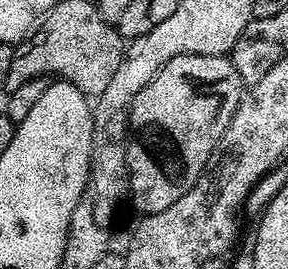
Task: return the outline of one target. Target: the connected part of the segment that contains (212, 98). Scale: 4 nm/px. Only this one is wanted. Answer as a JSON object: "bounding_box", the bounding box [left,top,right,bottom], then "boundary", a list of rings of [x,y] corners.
{"bounding_box":[128,55,243,216],"boundary":[[[224,55],[171,57],[129,106],[128,198],[142,216],[163,213],[199,181],[243,94],[232,58]]]}

